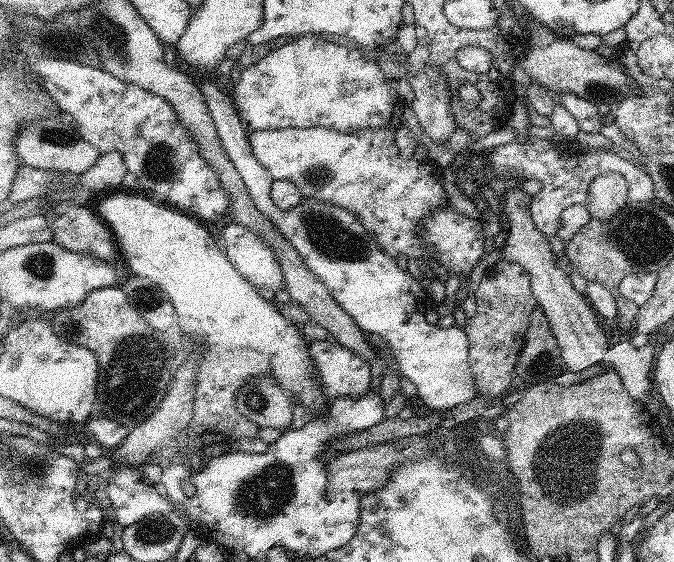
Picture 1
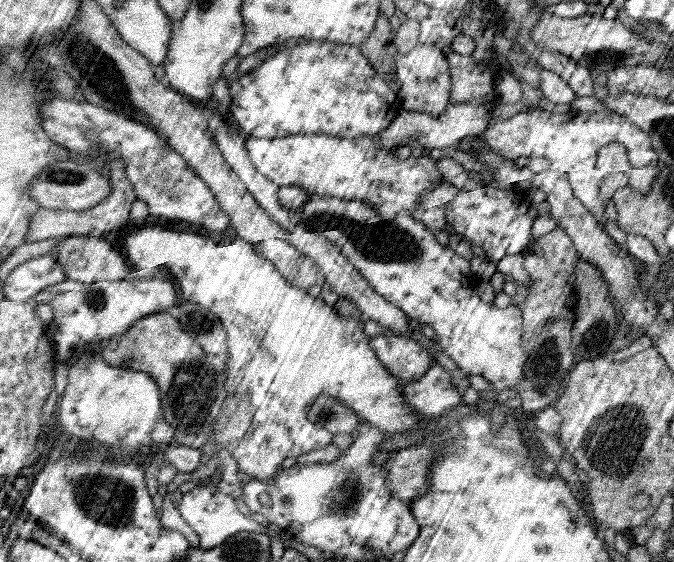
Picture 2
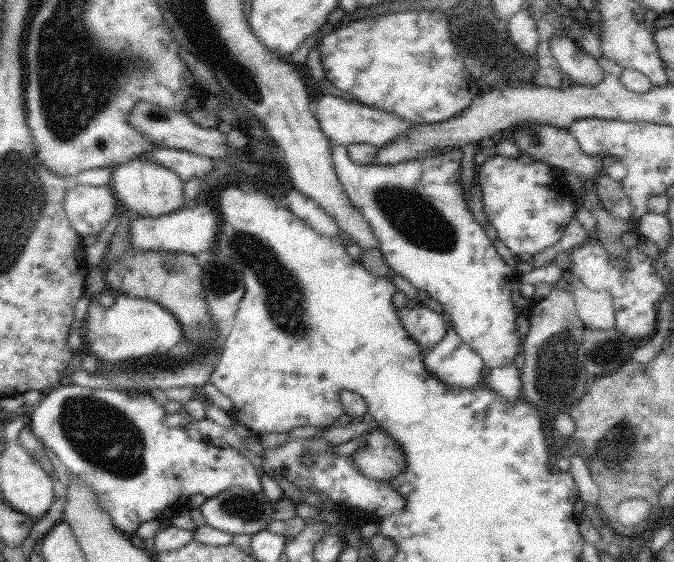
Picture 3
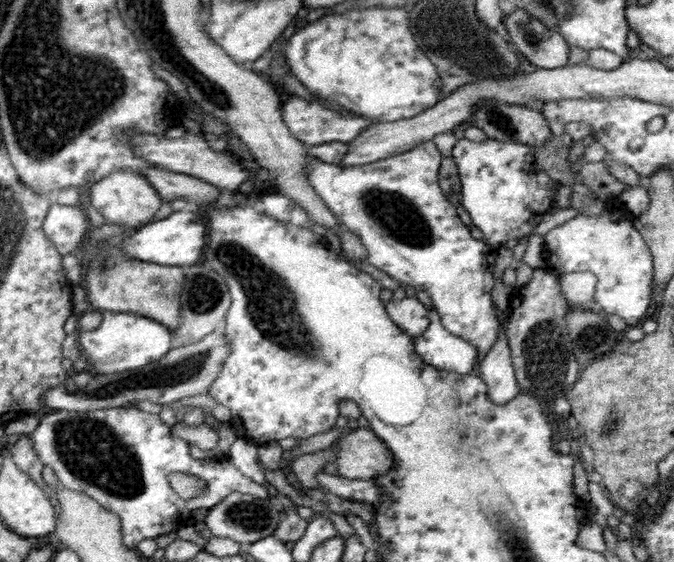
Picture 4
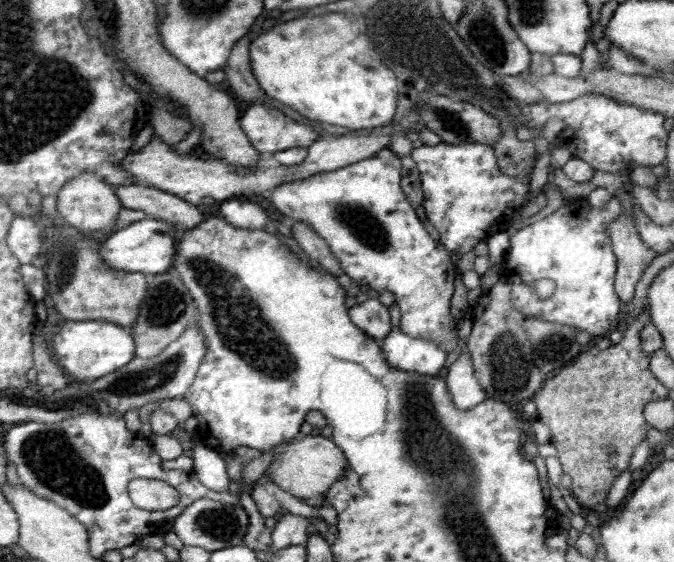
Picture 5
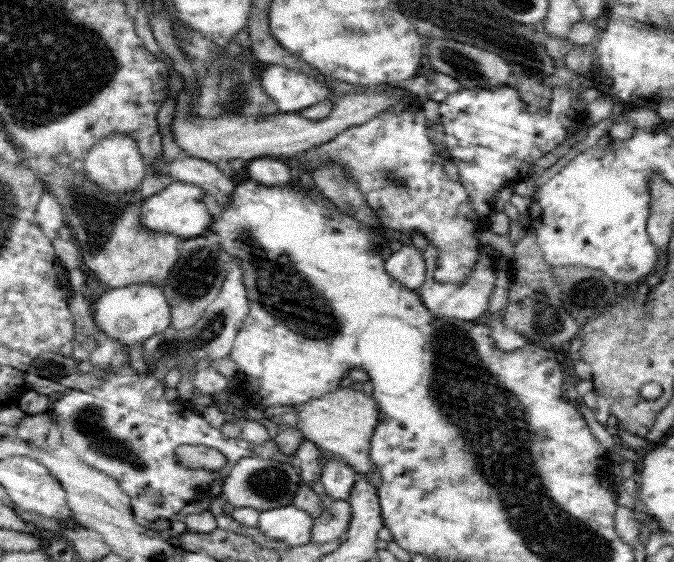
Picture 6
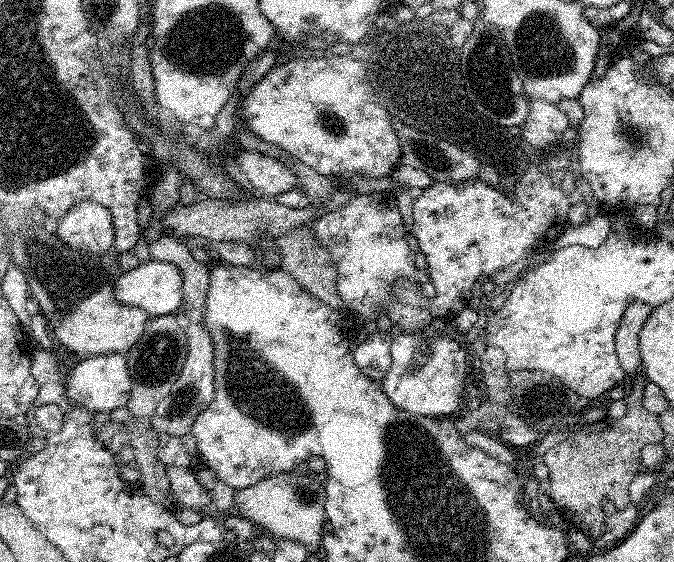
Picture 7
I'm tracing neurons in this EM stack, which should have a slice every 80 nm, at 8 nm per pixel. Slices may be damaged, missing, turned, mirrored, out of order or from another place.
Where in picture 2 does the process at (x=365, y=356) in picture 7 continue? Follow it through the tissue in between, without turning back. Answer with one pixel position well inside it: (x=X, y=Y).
(x=407, y=361)

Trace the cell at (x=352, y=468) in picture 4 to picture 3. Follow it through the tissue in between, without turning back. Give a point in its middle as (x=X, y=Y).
(x=381, y=458)

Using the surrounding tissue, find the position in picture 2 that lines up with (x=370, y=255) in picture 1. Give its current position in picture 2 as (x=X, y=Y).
(x=414, y=247)

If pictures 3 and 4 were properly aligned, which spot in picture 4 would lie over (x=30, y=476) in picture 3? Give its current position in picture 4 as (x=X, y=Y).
(x=29, y=500)

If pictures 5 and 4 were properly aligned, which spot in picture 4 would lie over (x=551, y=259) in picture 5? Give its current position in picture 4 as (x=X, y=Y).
(x=588, y=253)

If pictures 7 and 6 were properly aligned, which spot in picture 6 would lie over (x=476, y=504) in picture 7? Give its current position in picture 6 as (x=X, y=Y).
(x=521, y=403)

